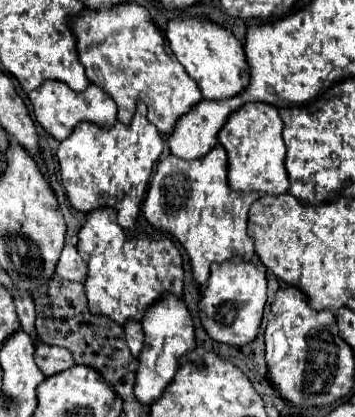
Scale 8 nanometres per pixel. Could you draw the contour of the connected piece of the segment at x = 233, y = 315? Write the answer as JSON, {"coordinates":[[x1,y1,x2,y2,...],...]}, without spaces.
{"coordinates":[[231,259,221,265,211,267,211,277,203,297,199,301,199,315,207,335,219,343,243,347,249,345,261,327,263,307,267,301,267,279,265,269,255,263,245,263,241,259]]}

